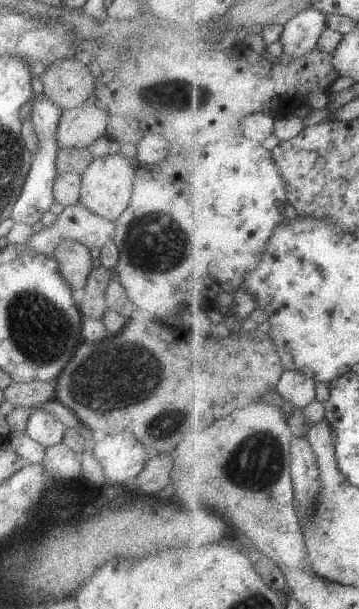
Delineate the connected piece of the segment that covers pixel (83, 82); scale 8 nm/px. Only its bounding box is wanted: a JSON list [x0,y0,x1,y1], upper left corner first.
[42,58,96,110]

